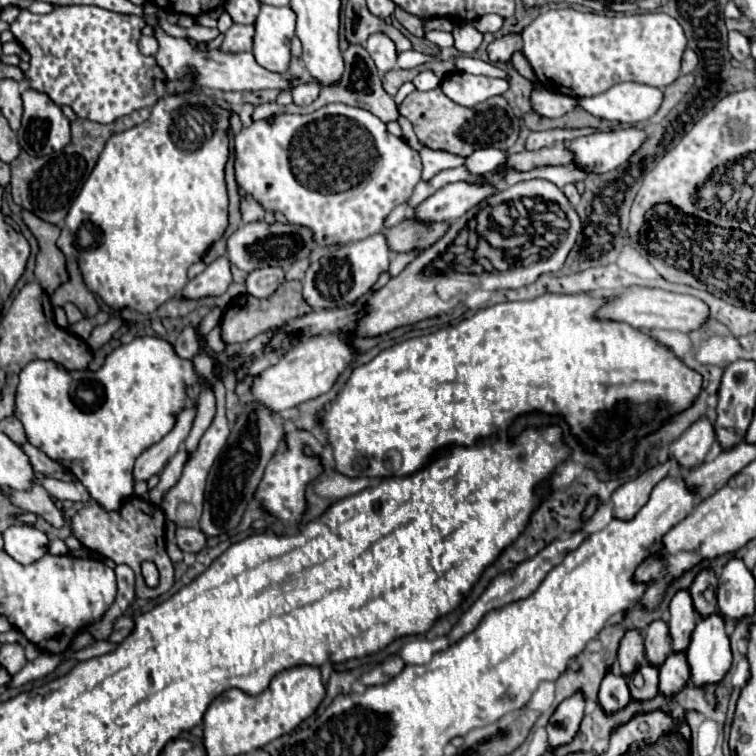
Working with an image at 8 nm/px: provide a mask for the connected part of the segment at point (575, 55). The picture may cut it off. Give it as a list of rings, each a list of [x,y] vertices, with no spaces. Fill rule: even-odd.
[[[554,8],[526,26],[522,40],[522,52],[540,84],[572,98],[596,96],[626,80],[664,88],[680,76],[680,60],[686,50],[682,26],[664,12],[610,18],[574,8]]]

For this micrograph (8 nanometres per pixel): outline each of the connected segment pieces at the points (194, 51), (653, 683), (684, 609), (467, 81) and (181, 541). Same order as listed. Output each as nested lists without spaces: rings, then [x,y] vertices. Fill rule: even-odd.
[[[156,28],[154,36],[156,36],[158,44],[160,44],[160,48],[156,52],[156,64],[162,68],[162,72],[166,74],[168,80],[176,80],[182,74],[186,74],[188,70],[196,70],[200,86],[202,88],[210,88],[210,90],[262,90],[262,88],[272,88],[272,90],[286,90],[286,92],[290,92],[292,88],[296,88],[302,82],[316,82],[310,76],[286,80],[282,74],[262,68],[254,60],[252,52],[226,56],[224,52],[218,52],[218,50],[194,48],[186,38],[172,38],[166,32],[162,32],[160,28]]]
[[[642,664],[636,672],[628,676],[628,688],[632,698],[650,700],[658,694],[658,666]]]
[[[678,590],[670,602],[670,636],[672,648],[682,648],[682,652],[690,644],[690,632],[694,632],[694,624],[698,622],[698,612],[694,610],[690,590]]]
[[[466,72],[448,74],[440,84],[440,90],[460,106],[476,106],[492,96],[504,94],[508,88],[510,84],[502,78],[474,76]]]
[[[178,528],[176,542],[182,552],[200,552],[206,546],[206,536],[196,528]]]

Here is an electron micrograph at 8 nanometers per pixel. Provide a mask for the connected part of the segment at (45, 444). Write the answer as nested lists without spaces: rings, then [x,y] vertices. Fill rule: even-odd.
[[[136,336],[130,344],[122,344],[118,346],[116,350],[112,350],[104,362],[104,366],[96,372],[68,372],[64,370],[62,366],[58,366],[56,362],[52,360],[32,360],[30,364],[26,364],[20,372],[20,382],[18,382],[18,388],[16,388],[16,410],[14,410],[14,416],[22,422],[24,426],[24,432],[26,432],[26,438],[32,446],[36,446],[38,450],[42,450],[48,458],[56,460],[58,464],[62,464],[66,470],[70,470],[90,492],[90,496],[94,500],[98,500],[104,508],[118,508],[118,504],[124,504],[130,496],[134,496],[134,478],[132,478],[132,468],[134,468],[134,462],[136,458],[146,450],[150,448],[152,444],[160,442],[176,424],[176,416],[182,412],[182,408],[186,406],[188,402],[188,394],[186,394],[186,388],[188,386],[194,386],[198,382],[198,376],[196,376],[196,368],[192,364],[192,360],[184,360],[180,358],[176,352],[174,352],[174,346],[170,342],[166,342],[164,338],[158,338],[158,336]]]

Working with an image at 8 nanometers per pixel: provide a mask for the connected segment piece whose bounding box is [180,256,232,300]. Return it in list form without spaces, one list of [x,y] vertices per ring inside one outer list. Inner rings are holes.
[[[222,256],[184,286],[184,290],[180,292],[180,300],[202,300],[208,296],[220,296],[230,284],[230,262],[226,260],[226,256]]]

